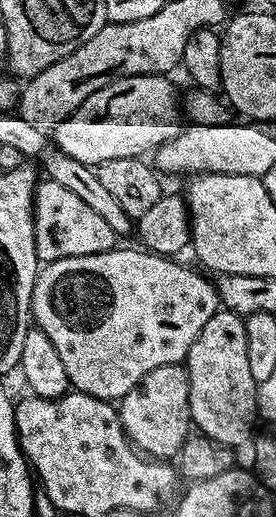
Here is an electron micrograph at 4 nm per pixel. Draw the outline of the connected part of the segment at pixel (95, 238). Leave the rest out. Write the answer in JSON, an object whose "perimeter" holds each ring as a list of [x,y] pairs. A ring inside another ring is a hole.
{"perimeter":[[[43,178],[34,188],[34,241],[36,253],[43,264],[64,257],[84,257],[112,251],[116,246],[116,236],[108,224],[93,209],[88,209],[76,193],[56,185],[56,181]]]}

